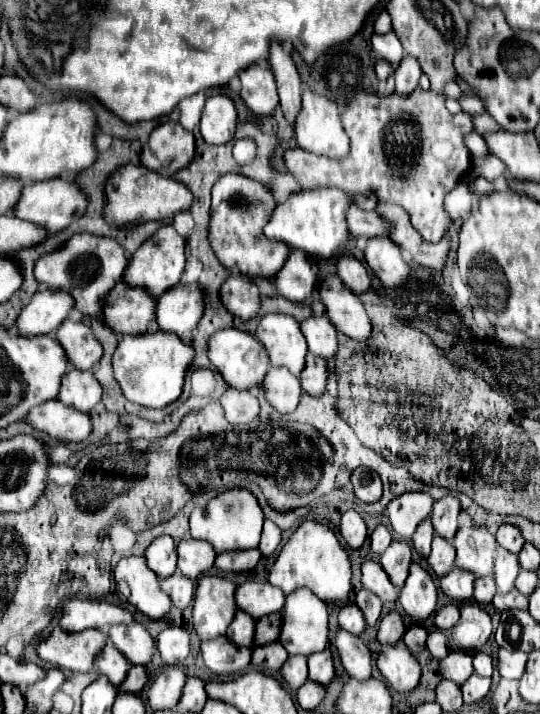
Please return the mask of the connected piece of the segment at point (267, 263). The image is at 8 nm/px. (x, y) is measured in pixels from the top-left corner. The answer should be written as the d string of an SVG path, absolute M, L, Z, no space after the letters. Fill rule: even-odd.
M226 174L212 188L212 218L210 218L210 244L218 260L226 268L238 266L244 274L272 278L282 270L286 256L292 252L290 246L268 240L262 228L270 222L276 208L274 192L268 184L252 180L242 174Z

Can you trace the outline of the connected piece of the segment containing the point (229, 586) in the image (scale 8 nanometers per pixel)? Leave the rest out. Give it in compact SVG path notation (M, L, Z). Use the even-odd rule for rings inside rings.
M206 574L198 580L192 622L200 640L212 640L226 634L230 620L234 620L238 612L234 592L236 582L224 576Z

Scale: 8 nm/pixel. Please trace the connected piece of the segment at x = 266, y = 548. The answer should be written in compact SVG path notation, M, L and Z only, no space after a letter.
M264 520L264 530L262 530L262 540L260 540L258 550L264 556L272 556L278 548L280 540L282 540L282 530L272 520Z

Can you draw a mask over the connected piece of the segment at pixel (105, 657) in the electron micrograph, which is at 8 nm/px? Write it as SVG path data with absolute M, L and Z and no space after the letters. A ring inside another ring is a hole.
M110 642L106 644L106 648L102 648L100 656L98 656L98 664L102 674L106 674L110 678L112 684L122 684L122 680L126 680L128 670L130 670L130 662L126 660L126 656L122 656L122 652L118 652Z

